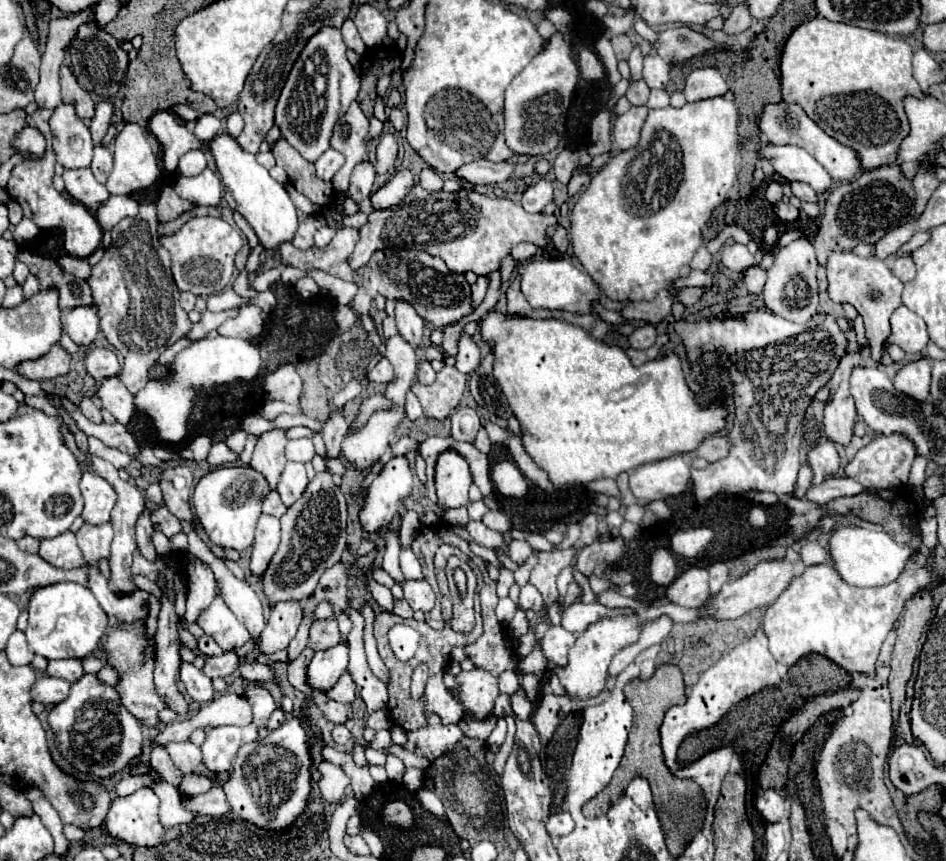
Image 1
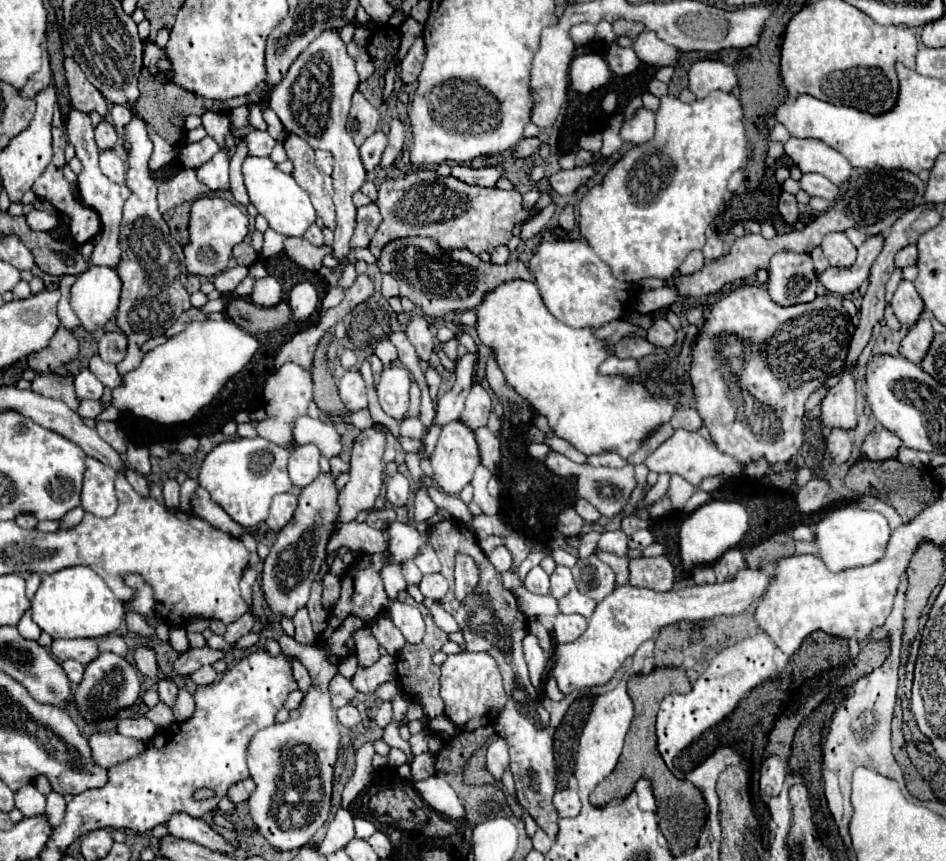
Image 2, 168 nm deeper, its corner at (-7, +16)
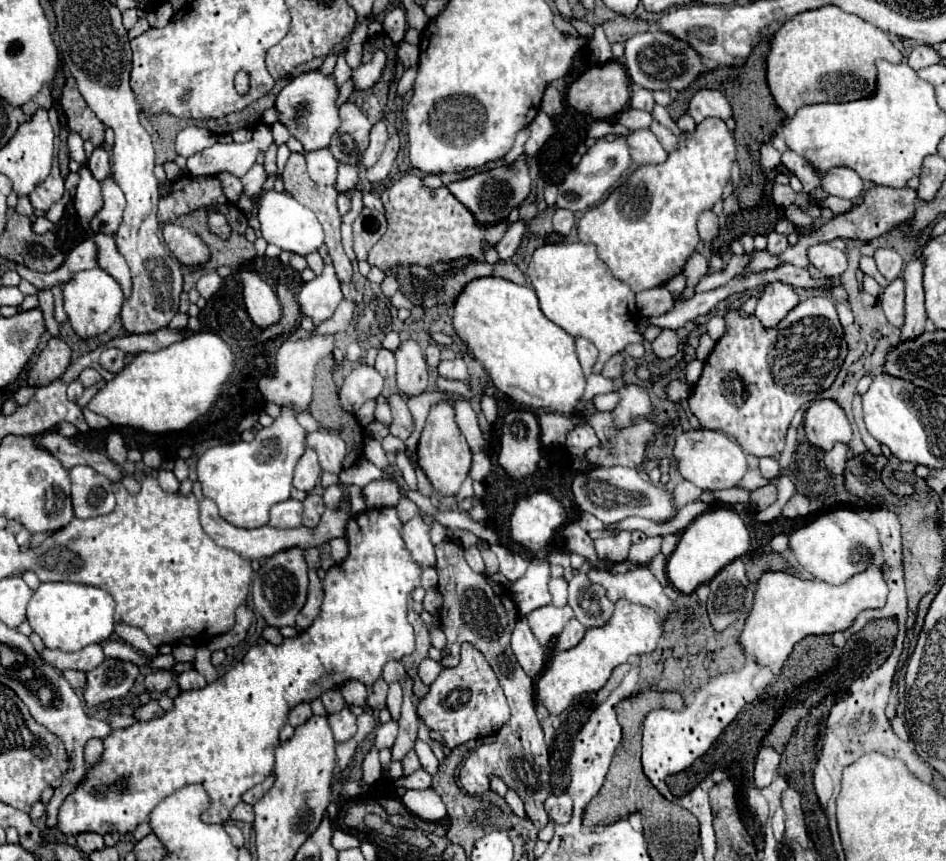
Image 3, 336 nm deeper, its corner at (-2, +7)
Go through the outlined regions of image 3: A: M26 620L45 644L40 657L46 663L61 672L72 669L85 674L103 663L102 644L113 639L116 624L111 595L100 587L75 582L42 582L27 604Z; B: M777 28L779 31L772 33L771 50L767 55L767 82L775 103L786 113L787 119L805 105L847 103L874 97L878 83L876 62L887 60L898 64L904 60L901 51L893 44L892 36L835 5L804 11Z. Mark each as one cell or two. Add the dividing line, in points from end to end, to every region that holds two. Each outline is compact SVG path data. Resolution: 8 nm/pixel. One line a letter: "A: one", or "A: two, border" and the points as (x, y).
A: two, border (101, 644), (87, 644), (78, 650), (72, 651), (46, 648)
B: one

